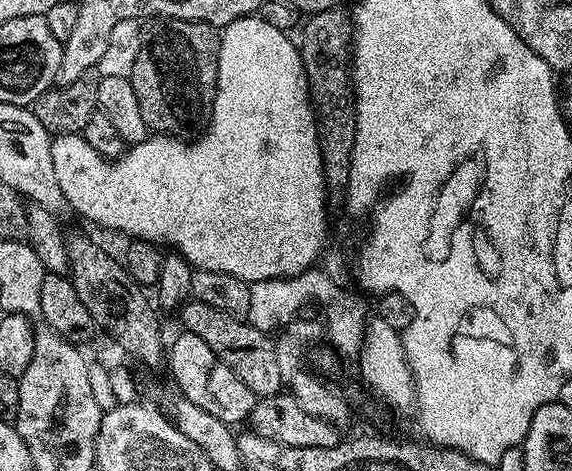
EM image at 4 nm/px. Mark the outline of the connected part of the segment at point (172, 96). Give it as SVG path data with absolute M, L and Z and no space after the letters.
M161 17L149 26L142 32L140 54L129 78L132 89L136 89L140 117L159 135L193 136L193 131L201 132L209 124L216 97L219 28L195 19Z

